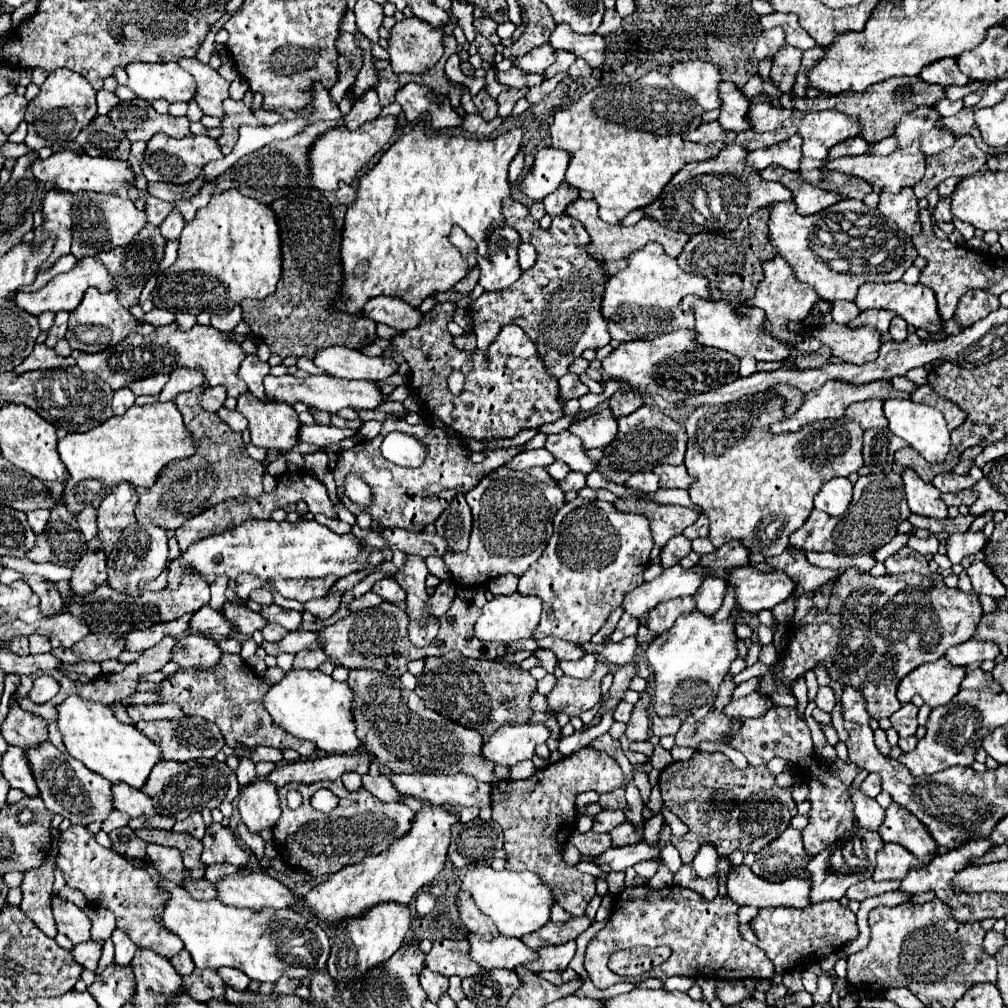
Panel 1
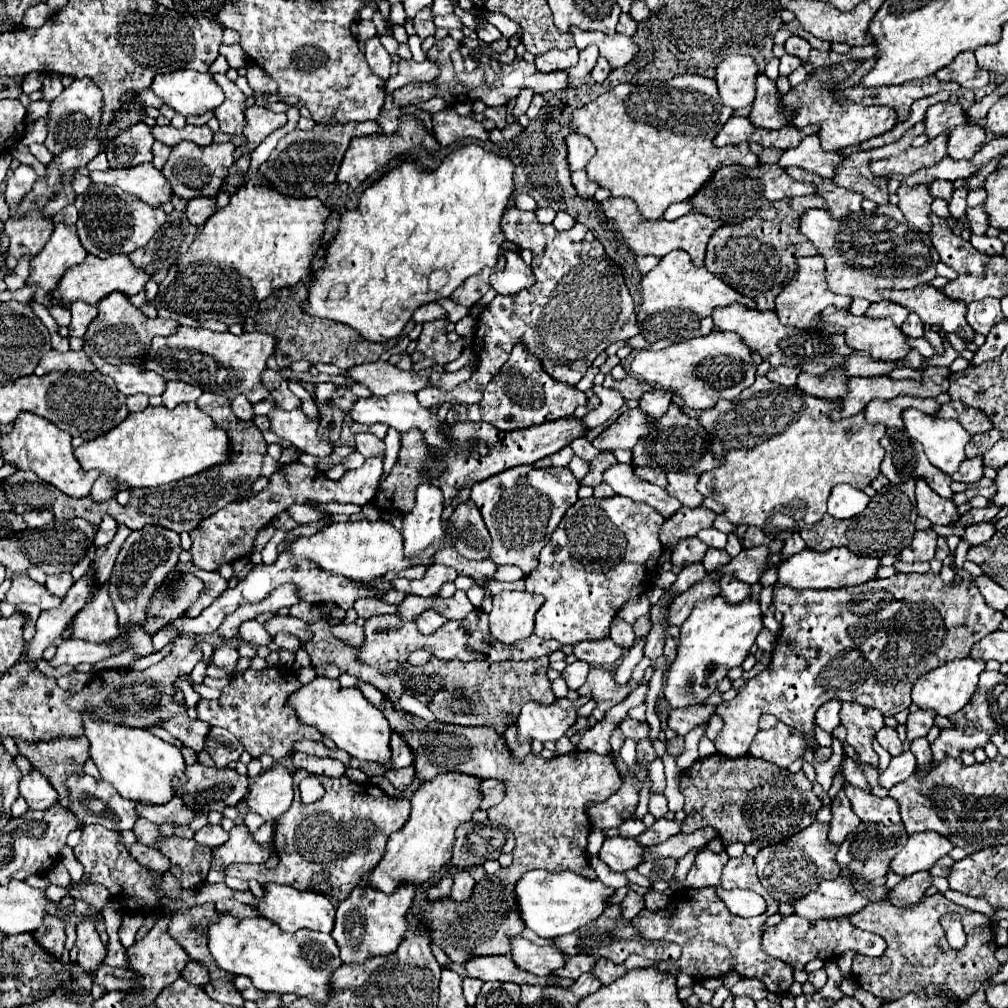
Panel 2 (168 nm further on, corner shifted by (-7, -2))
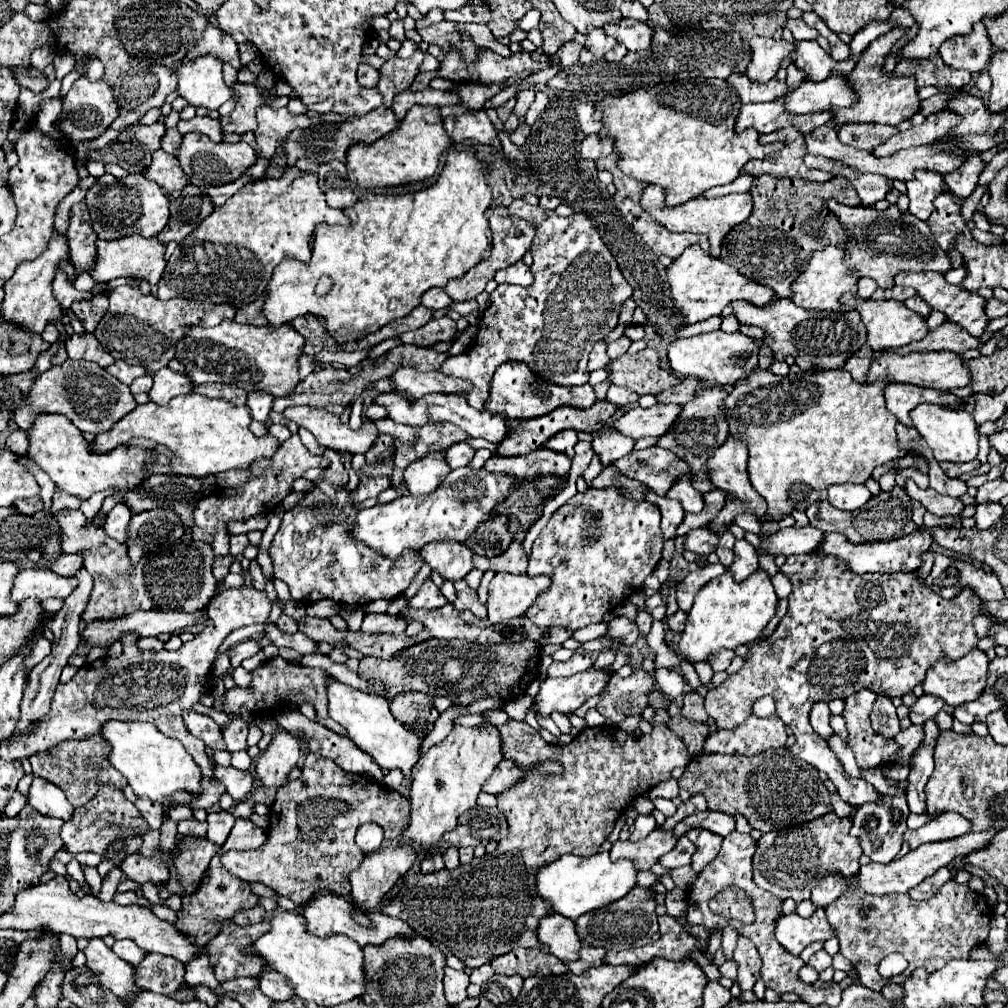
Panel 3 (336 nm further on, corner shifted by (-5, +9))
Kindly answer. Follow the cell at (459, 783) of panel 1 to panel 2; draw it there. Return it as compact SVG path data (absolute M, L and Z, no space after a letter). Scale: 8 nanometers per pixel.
M484 779L482 785L480 785L482 793L484 793L484 799L480 803L480 809L490 809L494 807L496 803L500 803L500 799L504 797L504 783L500 783L498 779Z

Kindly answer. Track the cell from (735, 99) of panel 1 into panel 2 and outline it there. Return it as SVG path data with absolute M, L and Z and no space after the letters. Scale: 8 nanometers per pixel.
M764 73L756 79L756 99L750 113L750 121L764 129L780 129L790 123L792 113L780 103L782 95L776 89L776 83L770 81Z

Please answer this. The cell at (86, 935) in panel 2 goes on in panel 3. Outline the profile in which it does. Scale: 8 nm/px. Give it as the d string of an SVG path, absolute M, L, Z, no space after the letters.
M102 938L88 940L86 946L86 966L94 972L100 972L100 984L108 988L118 998L130 996L130 992L138 992L140 988L134 986L134 968L120 960Z

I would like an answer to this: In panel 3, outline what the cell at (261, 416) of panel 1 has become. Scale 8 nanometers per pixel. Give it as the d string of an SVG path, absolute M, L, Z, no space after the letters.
M290 406L282 414L284 418L296 422L300 428L312 432L318 444L338 452L366 454L378 436L372 420L366 420L358 432L352 432L348 424L342 424L336 414L330 414L324 408Z

